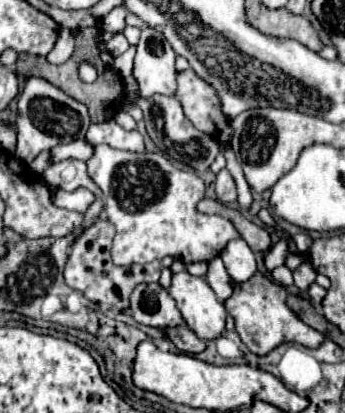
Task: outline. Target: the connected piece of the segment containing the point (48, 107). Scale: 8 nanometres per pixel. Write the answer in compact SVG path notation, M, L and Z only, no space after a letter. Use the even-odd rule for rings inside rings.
M30 77L18 95L18 145L16 145L16 157L24 163L32 163L38 153L58 145L58 143L70 143L74 139L84 139L88 127L90 127L90 115L86 105L66 95L62 89L54 87L46 79Z

